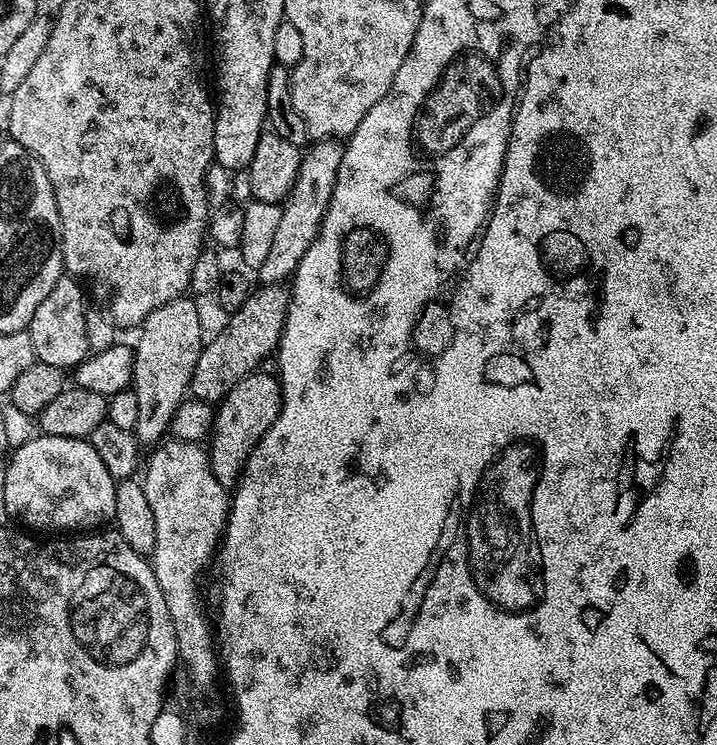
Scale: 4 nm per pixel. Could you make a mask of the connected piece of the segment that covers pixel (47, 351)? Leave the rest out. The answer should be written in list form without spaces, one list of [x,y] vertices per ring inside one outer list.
[[[67,274],[60,276],[58,282],[54,282],[54,290],[50,290],[38,310],[34,310],[34,318],[30,318],[26,331],[39,363],[72,370],[88,359],[90,349],[86,336],[86,314],[90,308],[87,303],[84,304],[80,284],[77,277]]]

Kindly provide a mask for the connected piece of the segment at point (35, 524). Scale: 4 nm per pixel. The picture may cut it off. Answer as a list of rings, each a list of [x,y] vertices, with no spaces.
[[[38,434],[32,437],[28,442],[21,445],[18,448],[13,449],[11,453],[13,456],[8,464],[5,465],[4,474],[4,502],[7,508],[7,512],[11,519],[18,519],[24,522],[27,529],[39,532],[38,530],[46,530],[48,534],[74,534],[77,532],[90,532],[100,527],[103,527],[106,522],[111,523],[115,519],[115,495],[117,494],[116,479],[108,472],[108,468],[104,466],[102,458],[100,458],[98,452],[93,448],[91,443],[87,439],[74,439],[74,438],[61,438],[58,435],[43,435]]]

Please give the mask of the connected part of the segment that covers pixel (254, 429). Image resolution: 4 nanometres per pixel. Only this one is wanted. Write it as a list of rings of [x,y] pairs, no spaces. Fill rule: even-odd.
[[[257,370],[242,378],[224,395],[215,409],[216,420],[212,424],[212,435],[206,451],[214,470],[214,478],[226,489],[235,489],[244,472],[244,464],[255,450],[256,443],[266,430],[274,426],[280,413],[280,381],[265,370]]]

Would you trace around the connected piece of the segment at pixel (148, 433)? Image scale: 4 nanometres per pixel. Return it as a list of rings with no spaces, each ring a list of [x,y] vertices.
[[[182,295],[177,300],[158,306],[139,325],[140,337],[134,341],[132,383],[134,394],[138,394],[138,422],[134,435],[141,445],[156,446],[165,439],[174,410],[189,395],[192,387],[194,366],[198,366],[200,350],[206,336],[200,333],[200,312],[196,304]]]

